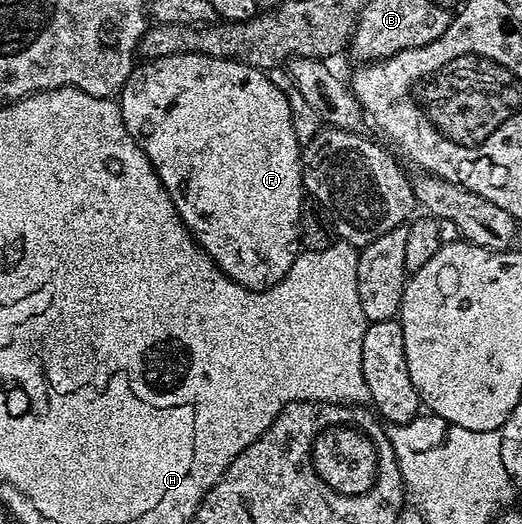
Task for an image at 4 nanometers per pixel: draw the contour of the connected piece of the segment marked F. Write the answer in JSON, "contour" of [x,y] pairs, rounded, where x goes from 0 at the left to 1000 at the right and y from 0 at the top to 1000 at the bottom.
{"contour":[[[387,99],[374,103],[335,103],[303,115],[278,115],[264,120],[255,139],[243,149],[228,177],[232,223],[236,240],[243,240],[243,256],[259,263],[259,271],[282,294],[289,317],[305,332],[335,401],[347,410],[347,422],[362,433],[379,469],[402,489],[427,523],[441,527],[458,546],[502,557],[517,550],[546,529],[550,515],[565,500],[577,473],[577,393],[580,387],[580,361],[577,355],[577,286],[579,269],[569,265],[565,240],[557,225],[554,191],[519,156],[513,135],[467,122],[456,115],[421,115],[410,107],[391,107]]]}

